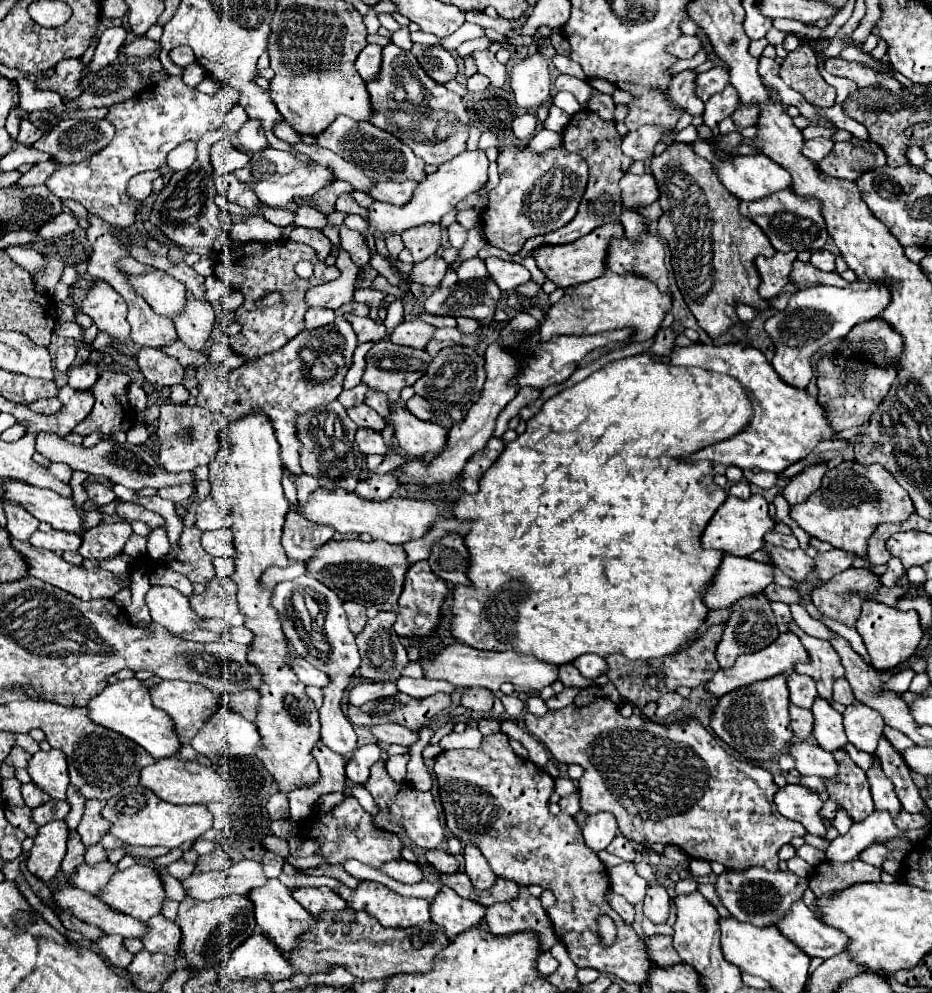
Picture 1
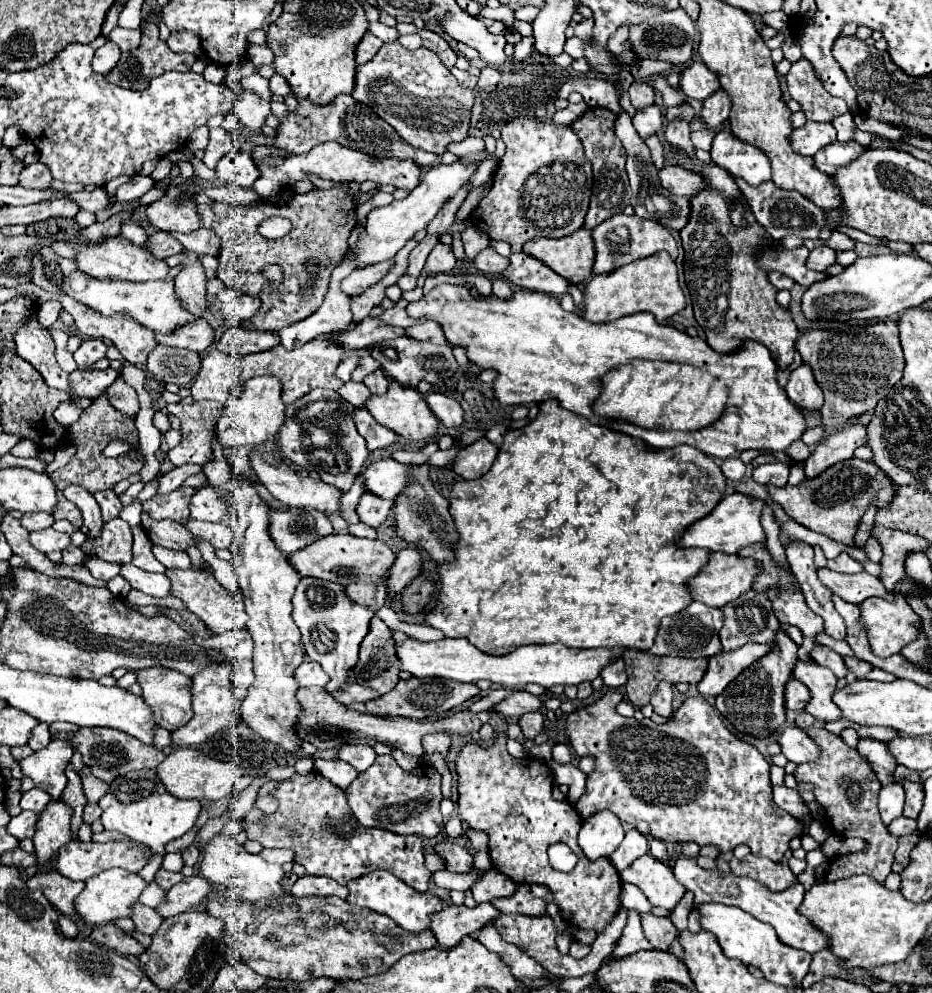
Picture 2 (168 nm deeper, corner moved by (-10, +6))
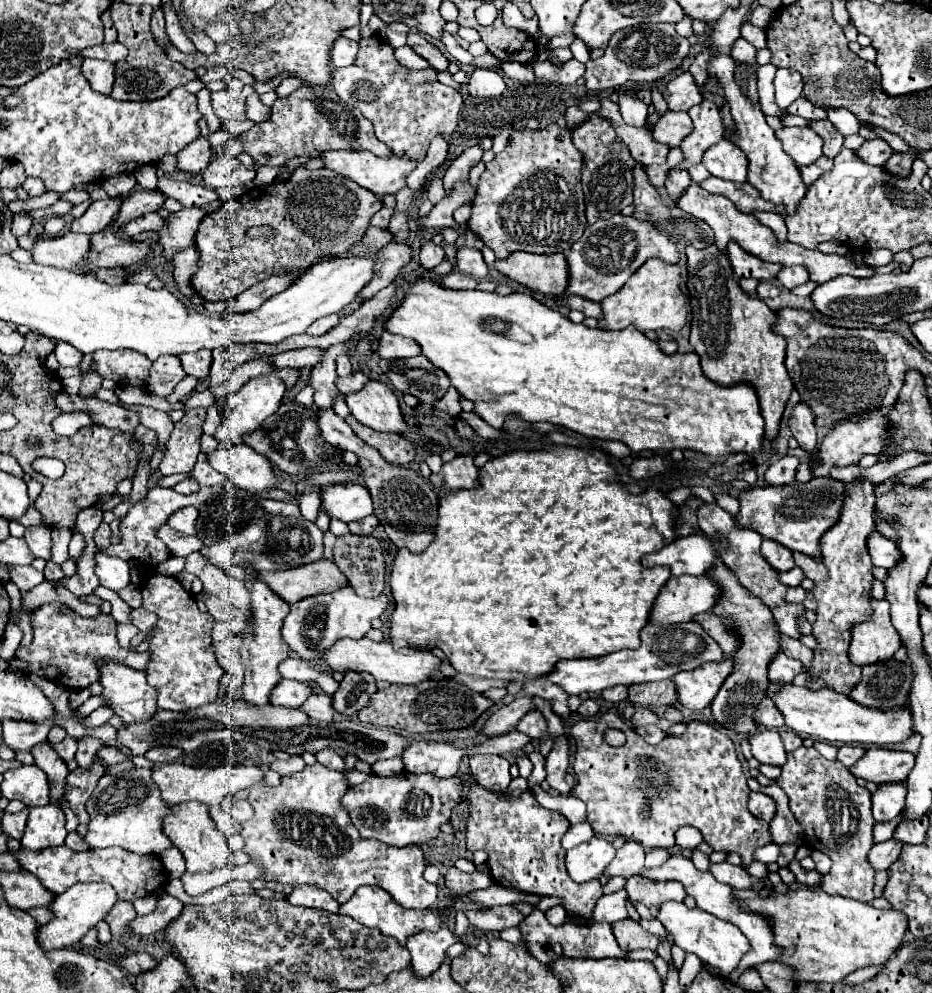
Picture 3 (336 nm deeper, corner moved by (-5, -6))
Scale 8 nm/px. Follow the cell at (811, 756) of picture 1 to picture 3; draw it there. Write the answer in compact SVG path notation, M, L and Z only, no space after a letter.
M760 730L756 734L750 734L748 738L752 746L752 754L762 764L770 766L782 766L786 764L786 748L782 744L782 738L778 730Z

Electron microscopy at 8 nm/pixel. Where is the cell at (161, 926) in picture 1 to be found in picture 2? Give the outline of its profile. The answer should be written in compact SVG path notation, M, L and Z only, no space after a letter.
M135 902L131 906L131 920L135 922L135 928L143 934L149 934L153 936L155 934L155 928L159 928L159 924L163 922L163 918L149 906L143 906L139 902Z

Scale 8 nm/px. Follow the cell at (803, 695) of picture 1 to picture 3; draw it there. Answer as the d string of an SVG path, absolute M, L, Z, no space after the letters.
M764 698L754 714L754 720L766 728L780 728L784 726L784 720L782 720L782 712L778 712L778 708L774 708L774 700L770 698Z

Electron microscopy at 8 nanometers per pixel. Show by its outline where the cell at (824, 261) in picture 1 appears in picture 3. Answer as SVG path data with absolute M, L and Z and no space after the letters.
M790 266L790 268L782 268L778 274L778 282L786 288L796 288L804 282L808 282L808 272L802 266Z

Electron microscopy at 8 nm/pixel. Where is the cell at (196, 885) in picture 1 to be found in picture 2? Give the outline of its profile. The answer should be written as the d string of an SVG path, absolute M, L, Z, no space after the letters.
M203 876L185 878L179 884L175 884L171 890L167 890L165 902L159 904L155 908L155 912L163 918L171 918L175 914L187 912L193 906L201 904L209 892L211 892L211 884L207 884L207 880L203 880Z

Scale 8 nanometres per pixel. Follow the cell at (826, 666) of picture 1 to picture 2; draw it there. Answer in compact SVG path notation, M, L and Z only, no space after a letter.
M765 540L759 542L759 544L751 544L751 546L747 546L747 548L741 548L741 550L737 552L737 556L739 556L739 558L753 558L753 560L759 564L759 574L755 576L755 582L753 582L751 588L753 588L755 592L767 592L767 596L769 596L769 600L771 600L771 604L773 604L775 616L779 618L779 622L781 622L783 626L797 626L797 628L803 632L805 640L803 640L803 644L799 646L799 656L803 656L803 660L811 660L811 656L809 656L811 644L817 644L817 642L815 642L815 634L823 632L823 620L807 606L807 602L805 602L805 598L803 598L803 592L801 592L797 580L795 580L791 568L783 568L777 560L773 560L773 556L769 554L769 550L767 550L767 546L765 546Z

